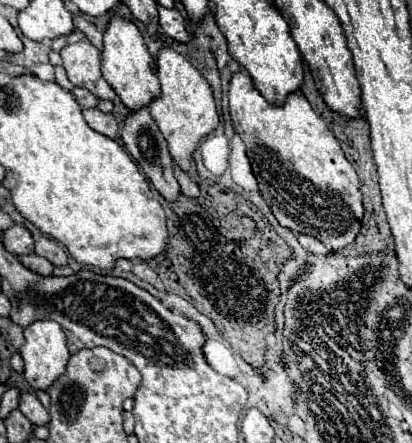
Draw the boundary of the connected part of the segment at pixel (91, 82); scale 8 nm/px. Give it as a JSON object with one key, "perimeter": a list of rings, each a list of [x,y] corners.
{"perimeter":[[[89,40],[67,44],[61,50],[61,58],[63,58],[63,68],[67,72],[67,78],[75,86],[89,88],[101,100],[117,98],[113,88],[101,76],[101,52]]]}

